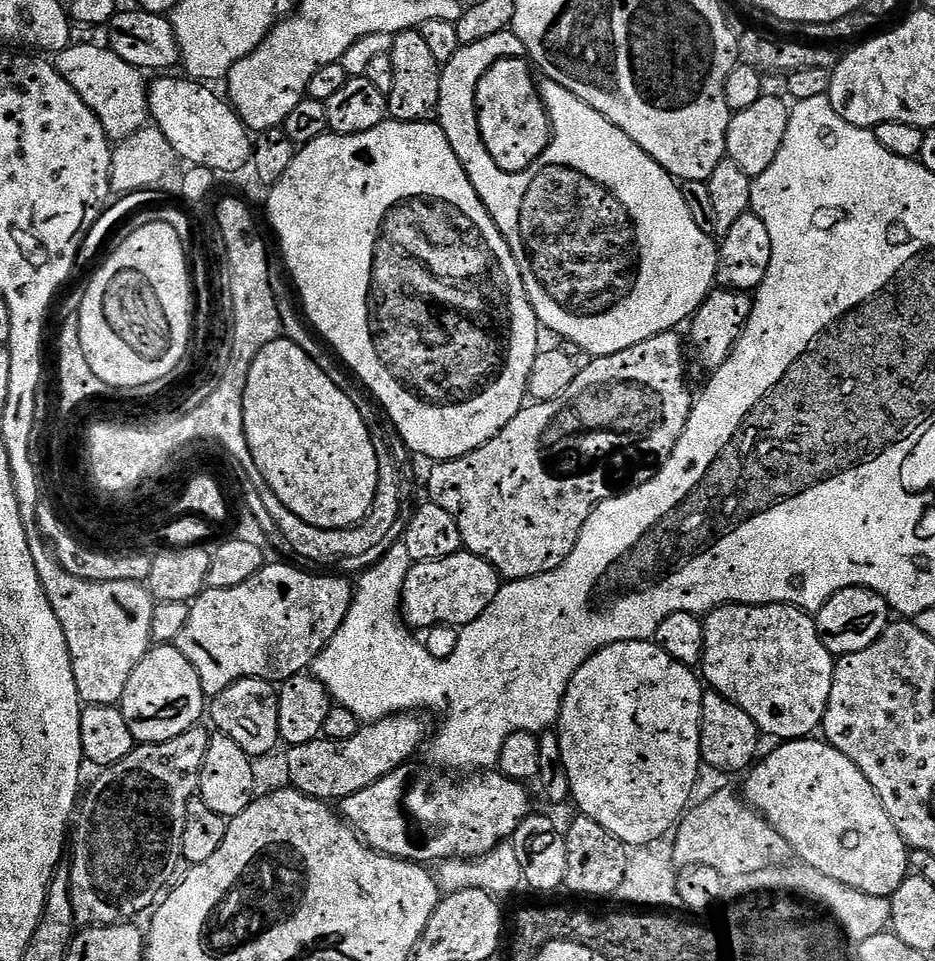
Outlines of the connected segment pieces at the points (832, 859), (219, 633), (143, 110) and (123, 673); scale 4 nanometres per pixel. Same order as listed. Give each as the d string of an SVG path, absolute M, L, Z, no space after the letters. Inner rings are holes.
M823 736L773 739L745 758L730 779L730 792L741 811L763 821L785 849L814 862L822 874L881 894L900 877L906 849L898 834L873 798L862 770Z
M265 563L260 572L254 578L250 578L246 582L242 582L238 586L230 586L229 588L210 588L205 587L204 591L191 601L186 624L182 626L181 632L176 636L174 644L180 649L180 653L190 662L190 666L194 666L194 670L198 670L198 678L202 682L202 690L205 697L211 698L217 696L222 690L226 690L236 680L266 680L269 682L283 682L292 676L299 676L303 673L306 662L310 658L310 654L320 644L320 639L329 632L334 626L334 622L340 617L340 611L344 609L344 603L348 601L350 588L347 583L344 584L336 576L319 576L316 572L303 572L300 568L291 568L288 564L272 564Z
M73 42L55 57L56 69L78 90L78 98L94 110L98 122L106 130L109 141L119 142L133 136L149 123L148 84L145 73L122 59L111 47L100 44Z
M32 538L29 539L28 545L46 598L50 598L50 606L54 610L54 614L58 614L58 622L62 622L62 634L66 634L66 646L70 650L74 682L78 686L81 701L85 705L119 705L122 694L126 690L126 682L138 666L140 659L147 654L150 639L153 637L152 609L154 601L151 592L143 583L135 580L127 580L126 582L83 580L74 574L70 574L56 561L55 552L45 541L43 544L42 541Z

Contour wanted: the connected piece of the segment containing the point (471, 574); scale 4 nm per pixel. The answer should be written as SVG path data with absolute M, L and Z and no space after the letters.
M471 546L441 556L430 556L413 563L406 583L406 600L425 621L468 620L490 602L498 592L498 586L504 580L505 573L499 562L484 552Z

